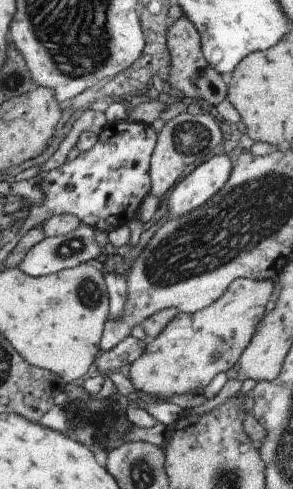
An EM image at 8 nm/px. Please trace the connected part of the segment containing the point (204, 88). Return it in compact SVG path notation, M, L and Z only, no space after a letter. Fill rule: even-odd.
M182 16L179 20L170 23L168 29L167 43L171 65L164 77L166 88L170 93L187 96L187 98L196 97L214 107L228 98L228 79L219 70L215 70L207 60L202 49L202 36L199 34L197 26L187 16Z

